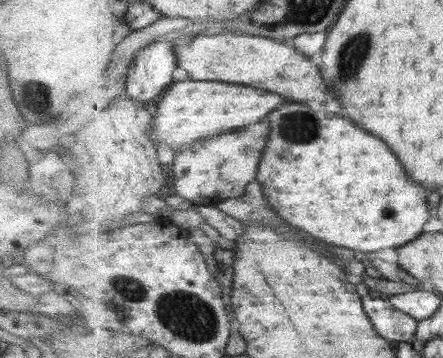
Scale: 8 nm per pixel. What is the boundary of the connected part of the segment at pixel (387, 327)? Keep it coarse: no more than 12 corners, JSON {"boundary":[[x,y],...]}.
{"boundary":[[362,297],[381,337],[411,342],[418,319],[395,308],[388,297]]}

